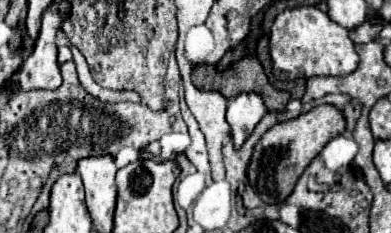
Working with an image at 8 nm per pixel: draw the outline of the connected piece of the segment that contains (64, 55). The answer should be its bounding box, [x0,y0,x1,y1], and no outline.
[58,36,72,64]

